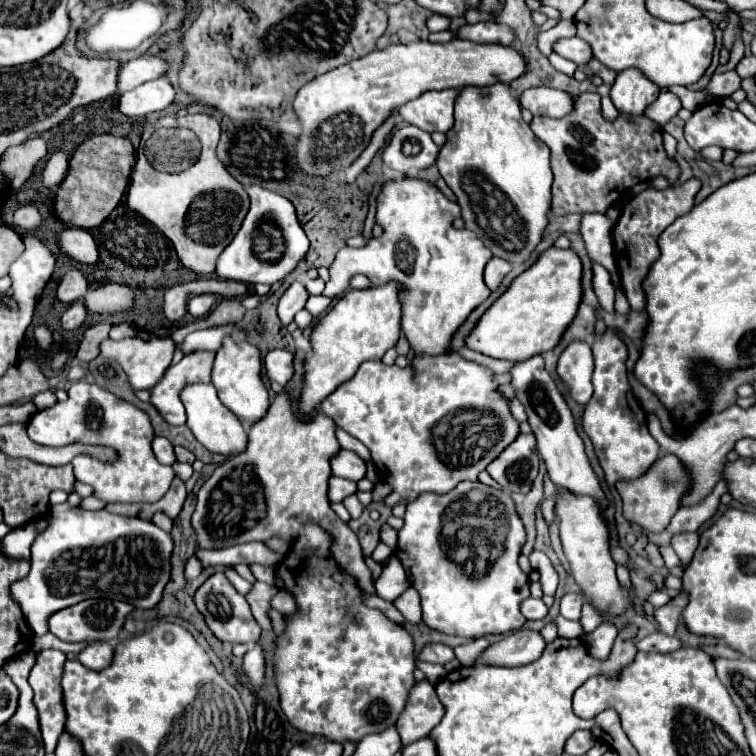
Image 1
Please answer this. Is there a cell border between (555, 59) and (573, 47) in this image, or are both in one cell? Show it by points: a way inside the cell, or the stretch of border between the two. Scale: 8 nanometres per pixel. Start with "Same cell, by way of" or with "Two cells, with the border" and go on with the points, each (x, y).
Two cells, with the border (554, 51), (556, 53), (559, 53), (561, 56), (564, 56), (565, 58), (568, 58), (569, 60), (575, 62), (575, 64), (577, 64), (579, 68)

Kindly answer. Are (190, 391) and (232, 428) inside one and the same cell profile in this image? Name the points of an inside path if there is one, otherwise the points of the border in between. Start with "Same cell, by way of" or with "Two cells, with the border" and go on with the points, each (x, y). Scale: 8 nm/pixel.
Same cell, by way of (207, 416)

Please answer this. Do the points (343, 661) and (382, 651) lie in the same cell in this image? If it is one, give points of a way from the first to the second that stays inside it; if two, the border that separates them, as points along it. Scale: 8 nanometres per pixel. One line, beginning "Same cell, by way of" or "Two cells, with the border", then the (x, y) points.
Same cell, by way of (381, 650)

